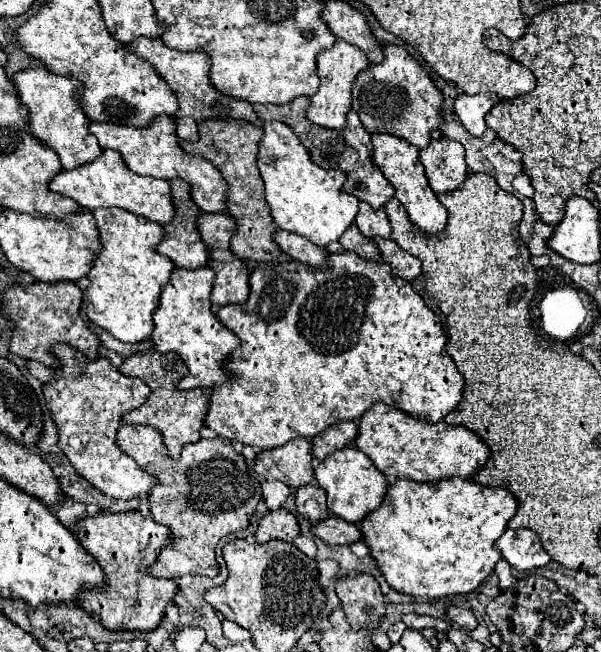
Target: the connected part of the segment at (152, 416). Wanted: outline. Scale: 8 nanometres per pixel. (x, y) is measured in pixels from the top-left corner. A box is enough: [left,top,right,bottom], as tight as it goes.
[120,351,208,459]

